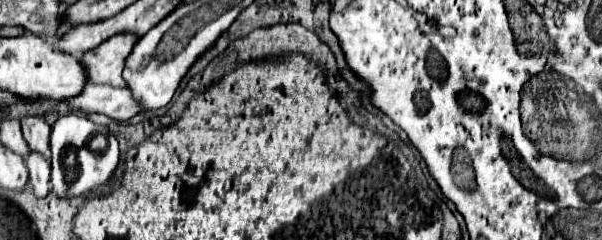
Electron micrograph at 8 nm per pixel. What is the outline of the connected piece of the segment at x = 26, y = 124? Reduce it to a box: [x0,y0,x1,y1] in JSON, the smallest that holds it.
[22,118,50,156]

